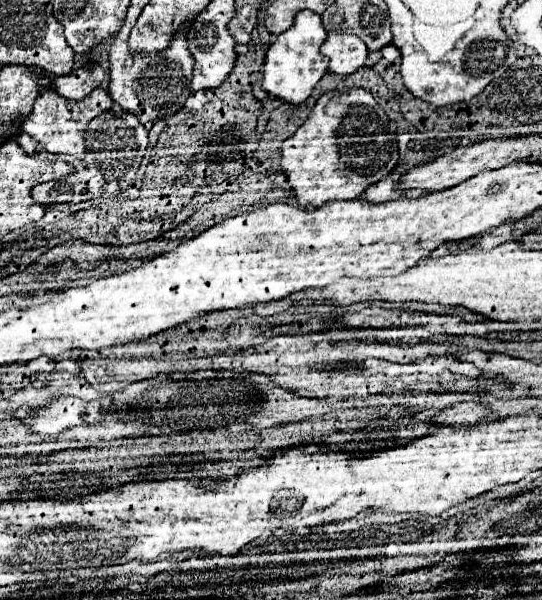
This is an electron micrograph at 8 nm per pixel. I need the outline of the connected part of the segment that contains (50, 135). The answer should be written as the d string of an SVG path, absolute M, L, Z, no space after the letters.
M43 75L43 77L39 77L39 97L35 99L33 111L29 113L29 117L23 123L23 131L27 135L31 135L35 141L39 141L49 153L81 157L85 151L85 127L87 127L87 123L93 117L101 115L103 111L111 109L111 103L113 103L111 95L101 87L97 87L91 95L83 97L81 101L65 99L53 87L53 79L49 75Z

